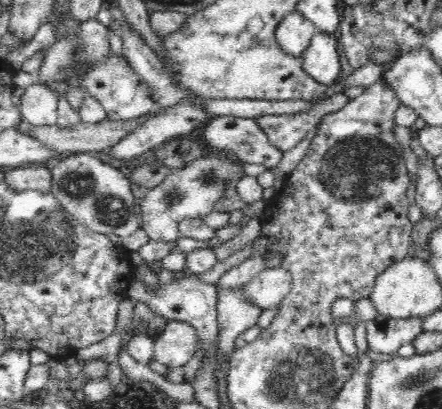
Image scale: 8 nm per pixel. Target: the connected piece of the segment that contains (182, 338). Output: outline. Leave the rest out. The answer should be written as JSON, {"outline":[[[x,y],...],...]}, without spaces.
{"outline":[[[171,320],[165,330],[163,330],[163,334],[155,339],[152,360],[157,360],[159,364],[165,364],[169,369],[179,368],[179,366],[181,368],[195,356],[198,342],[197,331],[191,324],[184,321]]]}

